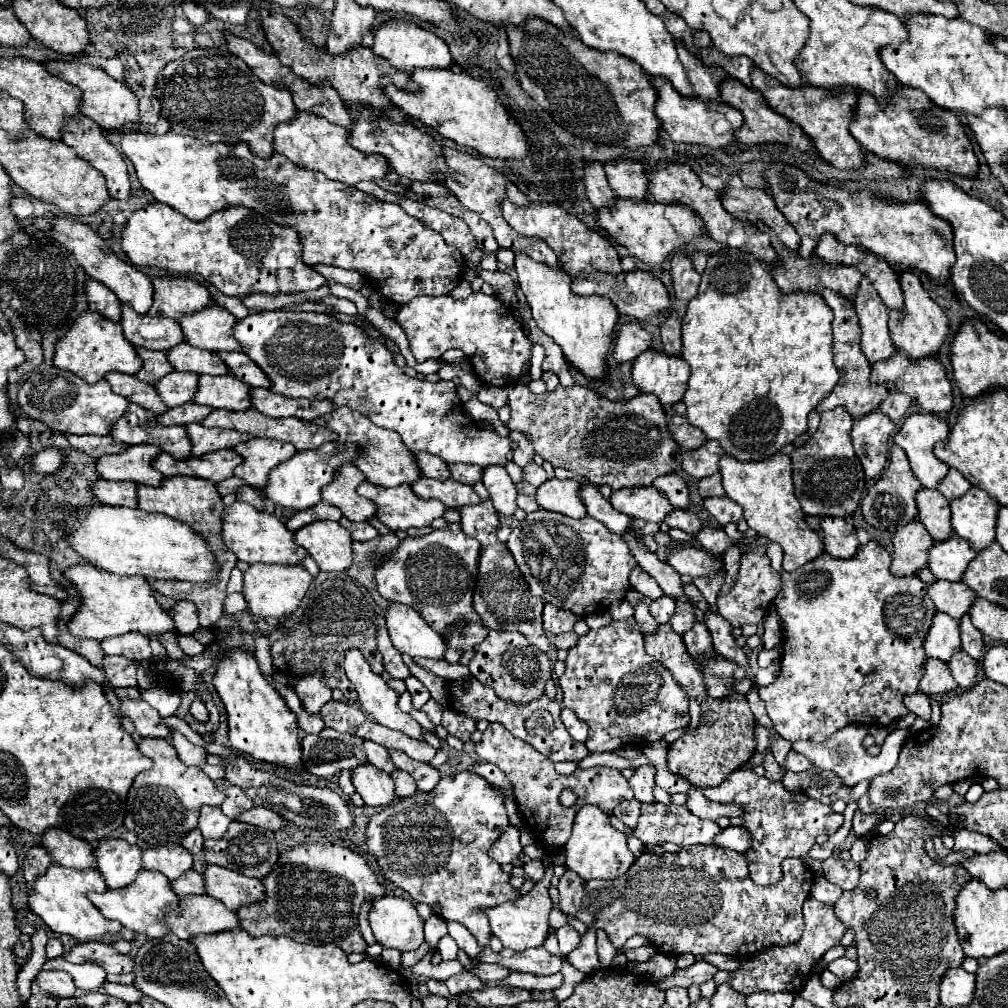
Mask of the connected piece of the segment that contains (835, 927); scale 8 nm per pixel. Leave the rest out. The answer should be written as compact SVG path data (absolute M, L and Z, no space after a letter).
M812 897L806 899L804 903L804 919L806 919L806 929L800 937L800 941L788 945L788 947L770 947L764 951L754 953L750 959L744 959L742 965L732 973L730 985L742 995L752 995L758 991L788 991L788 993L798 993L804 981L812 975L812 969L816 967L818 959L834 945L840 945L840 939L846 931L846 927L840 923L836 917L832 905L820 903Z

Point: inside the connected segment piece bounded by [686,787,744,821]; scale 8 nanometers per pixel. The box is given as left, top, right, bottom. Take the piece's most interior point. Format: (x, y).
(697, 803)

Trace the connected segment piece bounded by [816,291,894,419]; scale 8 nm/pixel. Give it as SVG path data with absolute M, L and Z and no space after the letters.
M822 291L822 297L824 301L828 303L828 307L834 311L834 321L832 321L832 353L834 353L834 365L838 367L840 371L840 381L838 385L834 387L834 391L828 395L828 399L824 399L816 411L828 411L828 409L834 409L838 405L846 407L846 411L858 419L858 417L864 417L872 411L878 409L880 401L884 397L888 397L892 393L892 385L874 385L870 383L870 363L864 359L864 353L860 351L860 325L858 325L858 317L856 317L856 311L854 311L854 305L848 303L844 297L840 297L838 293L834 291Z

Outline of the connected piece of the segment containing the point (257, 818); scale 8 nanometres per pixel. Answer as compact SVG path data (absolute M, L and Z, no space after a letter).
M254 807L246 813L242 813L238 817L238 821L258 825L258 827L264 827L264 829L270 829L270 831L280 831L282 827L286 827L286 821L278 813L274 813L272 809L266 809L266 807Z

